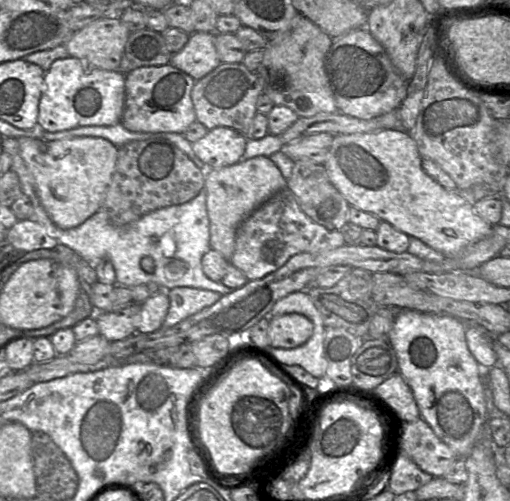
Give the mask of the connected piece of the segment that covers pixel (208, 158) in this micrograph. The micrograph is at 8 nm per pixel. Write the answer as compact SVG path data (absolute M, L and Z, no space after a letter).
M224 126L208 130L207 134L192 143L195 155L210 168L205 178L206 209L210 225L210 247L230 261L235 249L236 232L240 224L257 208L279 191L287 188L287 180L279 168L267 156L257 156L245 161L241 158L245 152L248 138L238 131Z

